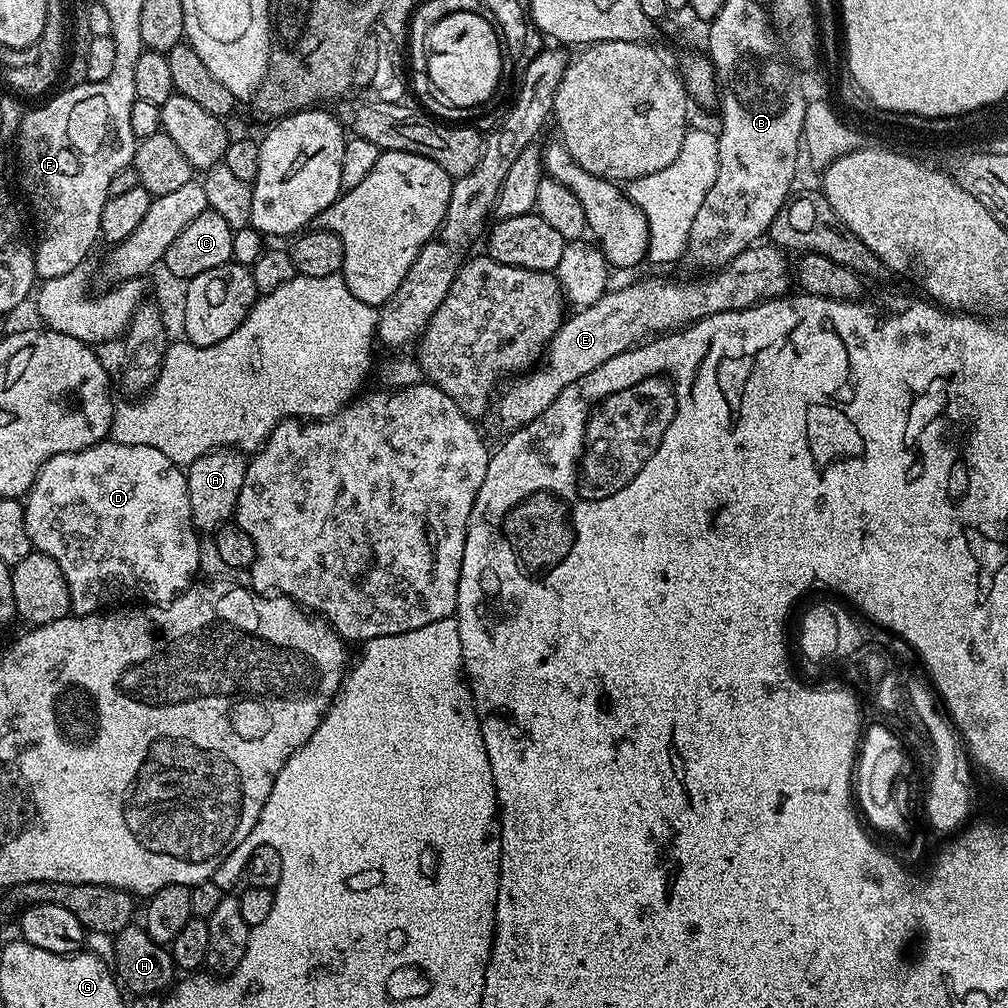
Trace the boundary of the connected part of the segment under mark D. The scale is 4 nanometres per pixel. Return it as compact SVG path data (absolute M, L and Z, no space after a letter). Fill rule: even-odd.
M108 438L77 452L54 454L44 463L42 470L38 470L32 489L29 490L27 496L23 497L22 503L26 518L26 534L32 539L32 547L35 551L54 558L54 562L58 562L58 566L66 578L66 586L70 590L72 612L77 616L91 616L93 612L102 612L113 606L123 605L125 602L139 602L144 606L163 606L176 596L183 594L187 588L191 588L197 579L196 571L200 568L199 538L201 539L201 537L198 535L196 527L192 525L188 477L181 465L170 462L170 458L166 458L166 454L162 454L162 450L154 450L154 446L118 444L115 440Z

